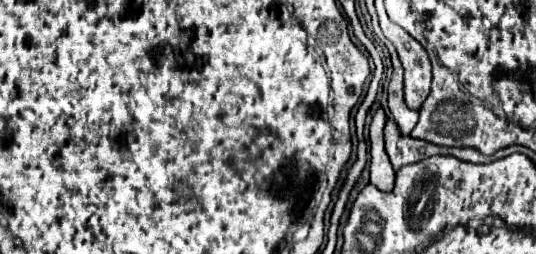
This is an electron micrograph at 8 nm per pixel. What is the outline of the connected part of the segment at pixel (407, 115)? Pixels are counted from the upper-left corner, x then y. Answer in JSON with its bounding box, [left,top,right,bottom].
[382,39,418,135]

